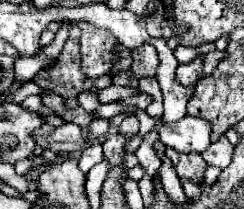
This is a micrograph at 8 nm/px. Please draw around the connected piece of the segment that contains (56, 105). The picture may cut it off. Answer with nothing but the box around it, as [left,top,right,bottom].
[42,93,64,111]

